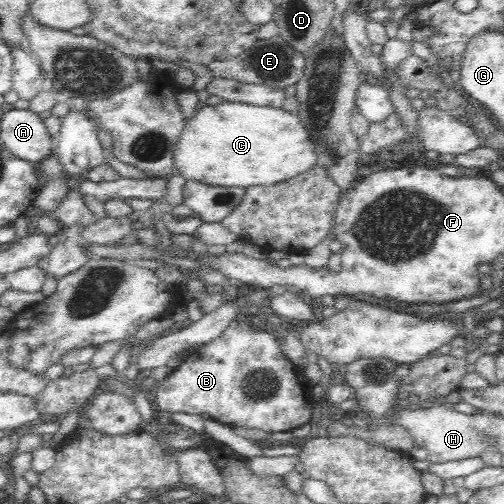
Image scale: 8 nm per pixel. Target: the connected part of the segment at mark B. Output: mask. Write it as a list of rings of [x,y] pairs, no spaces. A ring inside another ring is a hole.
[[[247,317],[236,318],[228,324],[223,334],[208,344],[196,347],[173,371],[157,382],[150,396],[158,418],[171,414],[208,414],[220,424],[242,426],[266,433],[291,432],[309,424],[316,398],[312,395],[313,383],[279,348],[275,331],[252,326]]]

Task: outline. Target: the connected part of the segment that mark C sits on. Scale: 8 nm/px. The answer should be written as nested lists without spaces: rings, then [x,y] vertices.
[[[214,100],[199,108],[182,124],[174,144],[173,174],[181,174],[187,181],[196,181],[224,188],[248,188],[284,182],[316,166],[316,147],[304,130],[298,114],[284,108],[261,107],[253,104]]]

